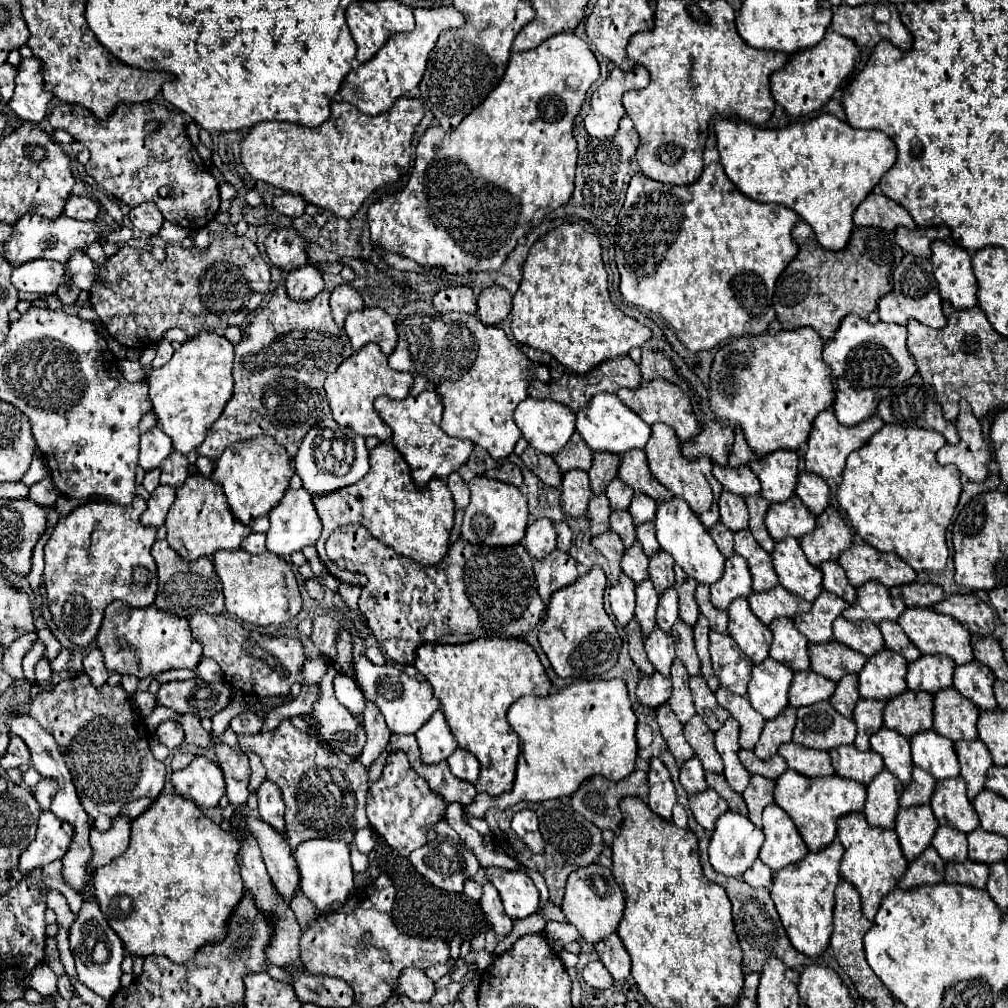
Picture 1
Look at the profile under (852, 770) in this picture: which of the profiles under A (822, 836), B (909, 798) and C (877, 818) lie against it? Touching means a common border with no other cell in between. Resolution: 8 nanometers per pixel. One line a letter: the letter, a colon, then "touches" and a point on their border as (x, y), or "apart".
A: touches (851, 779)
B: apart
C: touches (875, 776)

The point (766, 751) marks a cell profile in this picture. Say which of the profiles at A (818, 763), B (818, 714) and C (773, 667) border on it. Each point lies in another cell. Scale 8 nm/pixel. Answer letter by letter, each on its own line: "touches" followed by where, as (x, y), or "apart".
A: touches (782, 744)
B: touches (795, 723)
C: touches (778, 713)

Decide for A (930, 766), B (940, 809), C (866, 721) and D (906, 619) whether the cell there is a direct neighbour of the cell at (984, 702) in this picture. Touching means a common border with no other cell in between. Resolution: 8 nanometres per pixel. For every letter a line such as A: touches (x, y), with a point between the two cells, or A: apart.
A: apart
B: apart
C: apart
D: touches (964, 663)

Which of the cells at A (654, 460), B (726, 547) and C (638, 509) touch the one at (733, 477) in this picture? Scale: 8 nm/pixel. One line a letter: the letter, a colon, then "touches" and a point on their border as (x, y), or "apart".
A: touches (714, 476)
B: apart
C: apart

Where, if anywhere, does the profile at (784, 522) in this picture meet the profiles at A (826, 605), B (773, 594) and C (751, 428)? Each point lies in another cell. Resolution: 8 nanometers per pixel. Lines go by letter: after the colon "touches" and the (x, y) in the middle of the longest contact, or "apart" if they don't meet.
A: apart
B: apart
C: apart

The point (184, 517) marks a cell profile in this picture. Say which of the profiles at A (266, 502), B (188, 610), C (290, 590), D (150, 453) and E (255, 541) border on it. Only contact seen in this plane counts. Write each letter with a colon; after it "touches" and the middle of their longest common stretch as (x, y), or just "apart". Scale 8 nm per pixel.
A: touches (227, 502)
B: touches (181, 556)
C: touches (224, 550)
D: apart
E: touches (244, 538)

